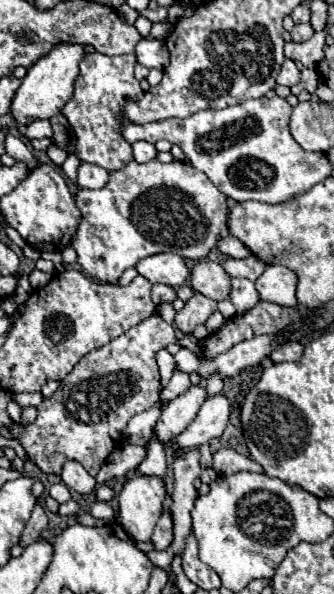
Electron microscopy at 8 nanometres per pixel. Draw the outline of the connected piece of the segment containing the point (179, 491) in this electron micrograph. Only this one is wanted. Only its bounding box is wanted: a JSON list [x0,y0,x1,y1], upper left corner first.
[148,450,200,572]

